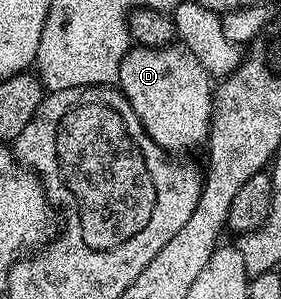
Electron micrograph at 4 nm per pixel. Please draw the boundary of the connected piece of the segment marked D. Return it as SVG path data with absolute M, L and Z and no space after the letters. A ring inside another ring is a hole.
M184 44L134 45L119 64L116 85L131 108L135 108L135 116L139 116L145 131L162 150L181 156L177 154L206 145L209 124L213 120L215 90L210 74Z

